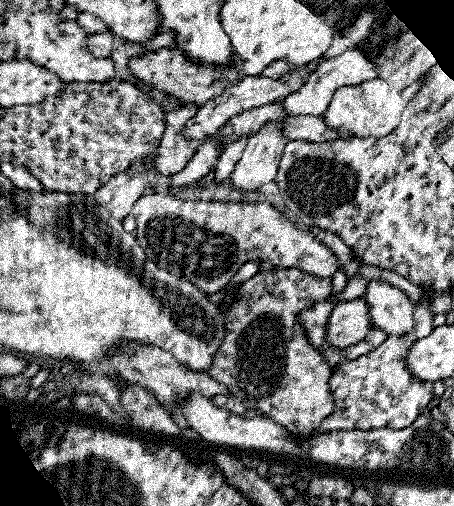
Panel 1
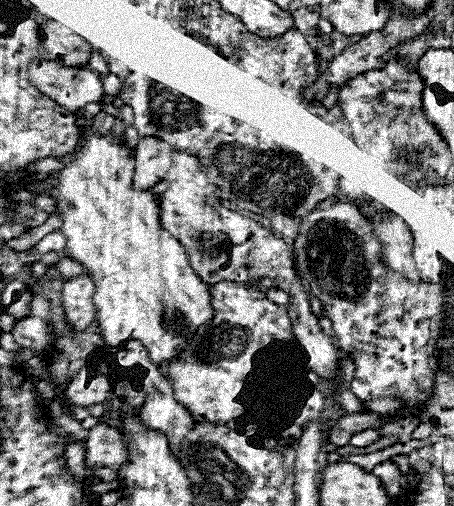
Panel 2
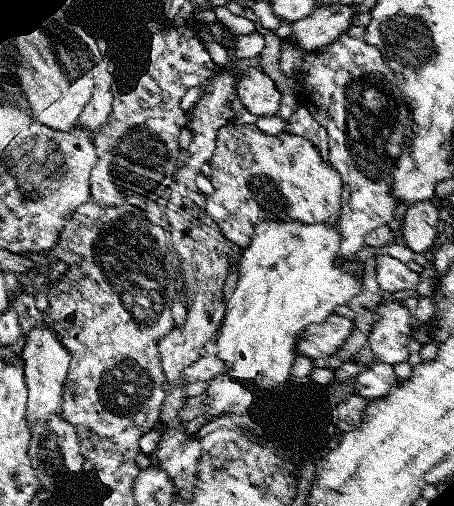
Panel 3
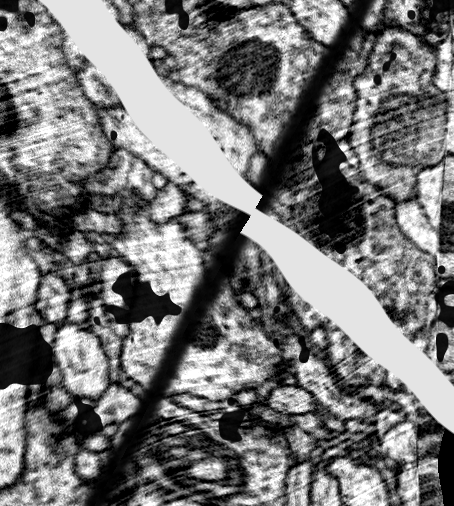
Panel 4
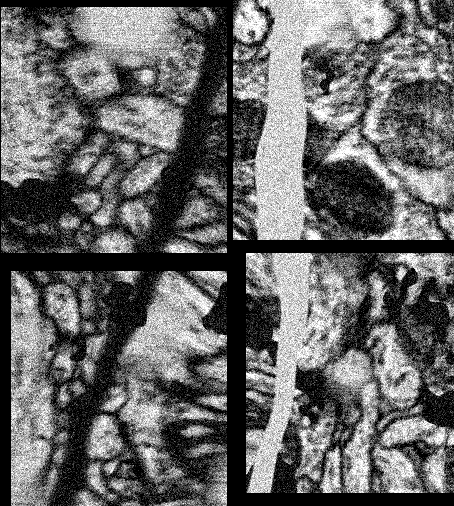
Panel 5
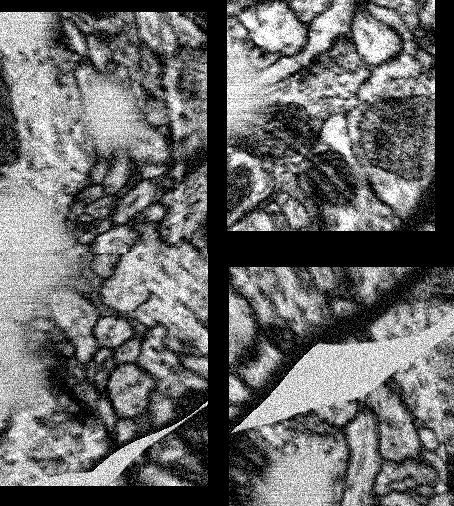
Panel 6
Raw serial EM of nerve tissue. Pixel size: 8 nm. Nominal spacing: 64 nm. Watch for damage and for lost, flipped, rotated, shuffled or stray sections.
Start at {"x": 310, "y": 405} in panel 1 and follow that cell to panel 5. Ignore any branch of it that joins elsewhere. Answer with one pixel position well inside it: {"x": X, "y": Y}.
{"x": 319, "y": 322}

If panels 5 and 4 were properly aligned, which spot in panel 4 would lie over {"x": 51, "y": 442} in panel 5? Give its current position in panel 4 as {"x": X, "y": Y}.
{"x": 25, "y": 459}

